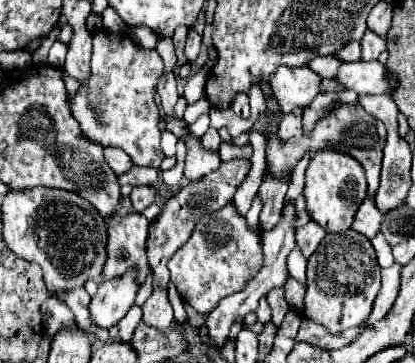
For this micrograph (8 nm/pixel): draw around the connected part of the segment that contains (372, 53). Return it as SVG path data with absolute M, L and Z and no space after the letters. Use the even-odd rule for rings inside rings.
M370 30L364 34L364 38L362 38L360 44L362 44L362 56L360 56L360 60L364 60L364 62L376 60L378 54L380 54L382 50L386 50L386 40L380 38L380 36L376 36L376 34L370 32Z

